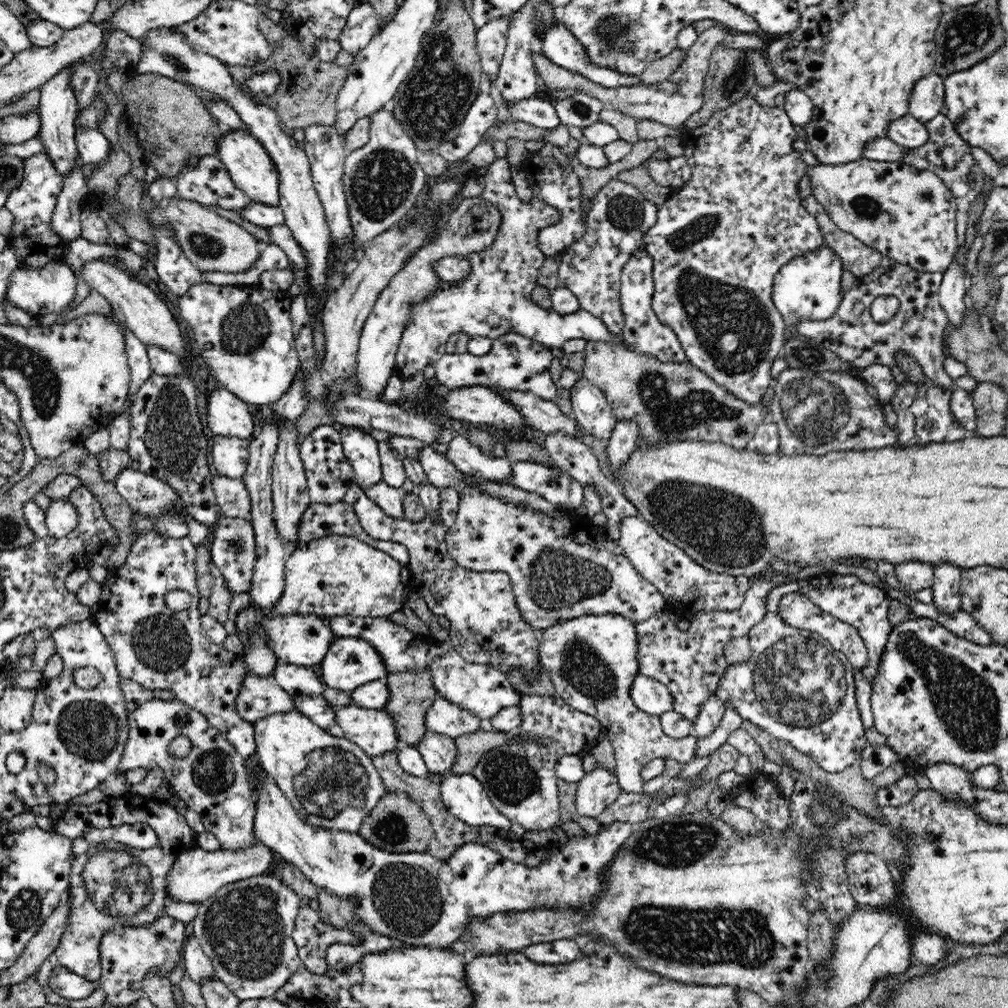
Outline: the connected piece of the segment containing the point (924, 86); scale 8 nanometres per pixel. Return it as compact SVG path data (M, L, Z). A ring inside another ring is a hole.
M932 72L916 83L909 100L909 114L926 124L941 113L944 101L943 77Z

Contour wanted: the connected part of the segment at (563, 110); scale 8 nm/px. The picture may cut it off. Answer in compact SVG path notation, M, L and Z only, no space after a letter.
M576 93L566 100L555 98L552 103L561 124L567 127L578 126L581 129L597 123L600 111L605 108L600 100L584 93Z

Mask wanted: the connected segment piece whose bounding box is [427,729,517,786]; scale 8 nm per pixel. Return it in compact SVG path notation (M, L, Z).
M483 729L476 732L458 736L455 738L457 755L450 772L444 774L429 774L436 785L440 785L443 777L448 775L472 774L477 762L492 748L502 744L508 744L515 738L516 732L486 731Z

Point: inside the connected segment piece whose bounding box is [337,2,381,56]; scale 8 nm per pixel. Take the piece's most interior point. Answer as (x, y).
(362, 24)

